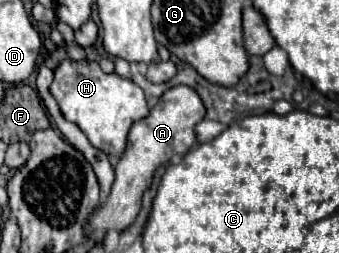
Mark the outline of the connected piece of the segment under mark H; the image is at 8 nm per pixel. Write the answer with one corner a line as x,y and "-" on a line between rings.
63,60
53,74
49,92
57,100
63,118
77,124
95,148
105,154
121,156
131,124
149,114
143,90
133,80
121,78
115,72
105,74
97,62
89,60

